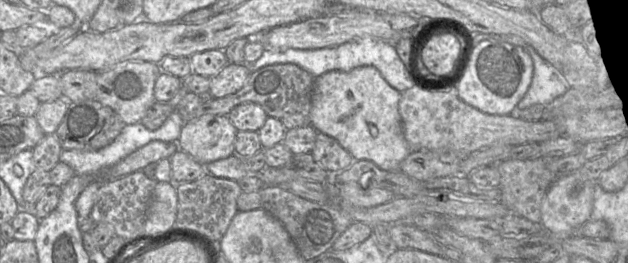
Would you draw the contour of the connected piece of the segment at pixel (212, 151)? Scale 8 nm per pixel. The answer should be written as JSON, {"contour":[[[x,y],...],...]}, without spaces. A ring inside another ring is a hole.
{"contour":[[[203,115],[185,122],[177,145],[196,161],[207,165],[234,154],[237,132],[227,115]]]}

